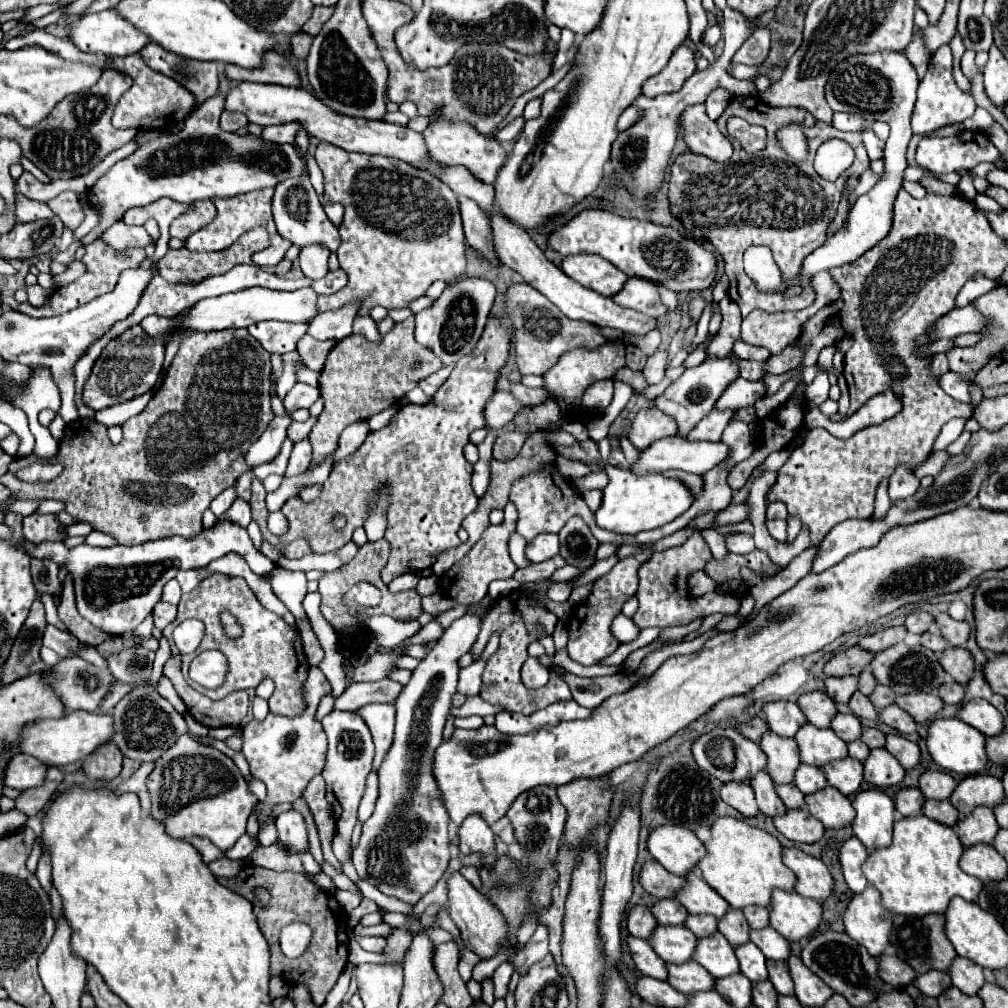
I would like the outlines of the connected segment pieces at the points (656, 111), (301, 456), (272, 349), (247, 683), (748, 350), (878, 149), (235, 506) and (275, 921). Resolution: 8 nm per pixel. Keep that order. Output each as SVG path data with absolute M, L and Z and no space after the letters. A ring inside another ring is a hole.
M725 8L725 30L723 30L725 48L723 48L723 54L707 70L695 72L677 94L663 94L663 96L657 96L657 98L645 98L645 96L637 98L635 104L643 108L643 116L629 130L621 132L617 136L617 140L613 142L611 166L615 168L617 180L621 184L627 184L639 200L645 200L647 196L653 196L659 190L659 186L663 182L667 160L671 156L671 150L675 146L675 140L677 140L677 134L679 134L679 128L681 128L681 114L687 106L705 102L707 94L717 86L727 88L735 96L749 96L749 94L757 96L757 90L755 90L753 84L741 84L739 80L727 76L727 72L725 72L733 54L749 38L753 28L755 28L755 22L749 22L741 14L737 14L735 10Z
M305 438L305 440L301 440L301 442L297 442L293 446L293 452L291 452L285 476L295 476L295 474L305 472L309 468L309 464L311 464L311 444Z
M257 322L247 326L247 332L259 340L269 354L285 354L295 350L297 340L307 332L307 324L293 322Z
M213 574L207 580L203 580L193 592L183 594L181 602L179 602L179 614L175 618L175 622L171 622L163 634L167 636L169 644L171 644L171 652L179 654L177 646L173 644L173 628L177 624L181 624L187 618L197 618L205 624L205 636L201 640L201 644L197 646L197 650L193 654L181 654L181 670L183 676L189 678L189 664L191 660L205 652L205 650L219 650L221 654L225 654L227 662L229 662L229 672L225 676L225 684L219 686L217 690L209 690L205 686L195 686L197 692L209 696L211 700L219 700L225 698L229 692L233 690L247 690L247 688L257 688L257 684L265 678L271 678L275 682L275 692L269 700L269 708L273 714L281 714L281 716L297 716L303 710L303 698L301 698L301 690L303 690L303 682L307 678L307 656L303 652L303 644L301 644L301 636L295 628L287 626L283 622L281 616L269 612L267 608L261 606L261 602L257 600L257 596L253 594L253 590L247 586L247 582L243 578L229 578L225 574ZM223 610L229 610L241 624L243 624L243 636L237 640L227 640L227 636L223 634L223 626L219 622L219 614Z
M737 340L735 346L733 346L733 352L743 358L743 360L767 360L771 356L771 352L767 348L751 346L751 344L745 344L743 340Z
M863 130L861 136L863 136L863 142L865 142L865 148L867 148L867 154L870 161L882 158L883 146L885 146L885 144L873 134L873 130Z
M237 498L237 500L231 504L231 508L229 508L221 518L215 520L215 524L219 524L219 522L233 522L233 524L237 524L237 526L241 526L241 528L247 528L249 522L251 522L249 504L247 504L245 500L241 500L241 498Z
M245 866L237 876L219 878L219 882L225 888L241 894L243 898L247 898L253 904L253 912L257 916L259 930L263 932L263 936L267 938L269 948L271 948L271 974L285 978L293 986L295 984L309 986L313 1002L323 1004L327 994L335 986L339 974L343 972L343 968L347 964L347 954L349 954L347 952L349 936L347 936L347 928L345 928L345 918L343 918L343 910L337 904L335 896L331 892L317 890L313 886L313 882L307 880L307 874L273 872L273 870L259 868L259 866ZM255 888L265 888L271 894L271 898L265 906L257 900ZM293 920L307 922L313 928L313 936L311 936L311 942L309 942L307 950L303 952L303 956L291 960L291 958L283 956L283 952L279 950L279 930L281 930L281 926L285 926L287 922L293 922Z

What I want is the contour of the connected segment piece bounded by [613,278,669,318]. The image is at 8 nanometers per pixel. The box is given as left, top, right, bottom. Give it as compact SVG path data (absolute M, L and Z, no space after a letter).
M629 278L625 284L625 290L621 290L621 294L615 294L613 302L653 318L661 318L669 312L667 306L661 302L661 296L655 284L643 278Z

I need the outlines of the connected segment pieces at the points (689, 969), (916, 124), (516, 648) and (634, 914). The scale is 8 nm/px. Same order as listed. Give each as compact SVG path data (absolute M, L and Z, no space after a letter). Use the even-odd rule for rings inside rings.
M683 962L683 964L667 964L667 982L679 990L681 994L689 996L701 990L713 990L713 976L697 966L697 962Z
M945 44L941 46L929 60L929 70L925 74L925 78L919 84L917 90L917 102L915 102L915 110L913 110L913 120L911 120L911 128L913 134L927 134L933 132L941 126L947 124L955 124L955 122L963 122L967 118L973 116L975 112L975 100L971 98L971 94L965 94L953 78L953 56L951 56L951 48Z
M533 600L525 602L525 616L519 608L515 608L513 602L513 610L505 610L501 612L501 616L497 616L497 624L491 628L491 634L499 634L499 648L493 656L487 658L485 664L485 672L483 672L483 686L479 696L491 704L509 704L511 712L521 712L521 714L533 714L539 708L545 708L547 704L553 704L557 700L569 700L571 692L567 688L567 684L557 678L557 684L549 684L543 690L529 690L523 686L519 670L521 664L527 660L527 646L531 642L535 642L539 638L539 624L545 628L545 632L551 636L557 624L557 616L541 606L535 606Z
M633 906L627 912L627 930L631 936L649 940L649 934L653 932L655 924L657 924L657 920L653 918L653 914L647 906Z

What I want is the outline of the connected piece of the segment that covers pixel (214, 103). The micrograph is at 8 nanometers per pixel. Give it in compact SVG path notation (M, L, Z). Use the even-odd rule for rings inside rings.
M223 92L209 98L185 118L185 128L181 132L163 134L143 144L131 156L113 164L113 168L109 168L93 184L87 198L93 206L97 202L101 220L87 236L81 238L83 246L97 240L109 226L119 222L129 208L147 206L163 196L191 204L195 200L209 200L213 196L229 198L233 194L277 186L287 178L305 174L305 164L291 144L271 146L261 144L261 140L251 134L237 136L233 132L223 132L219 128L223 98Z

